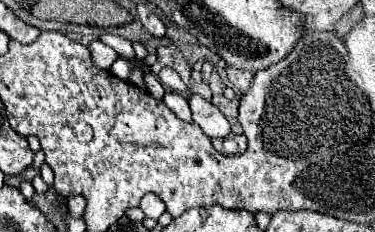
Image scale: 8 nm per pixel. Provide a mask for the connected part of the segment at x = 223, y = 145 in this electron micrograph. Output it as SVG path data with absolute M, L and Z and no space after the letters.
M229 134L225 138L215 138L211 140L215 150L225 154L225 156L233 156L233 154L243 154L247 150L247 140L243 134Z

